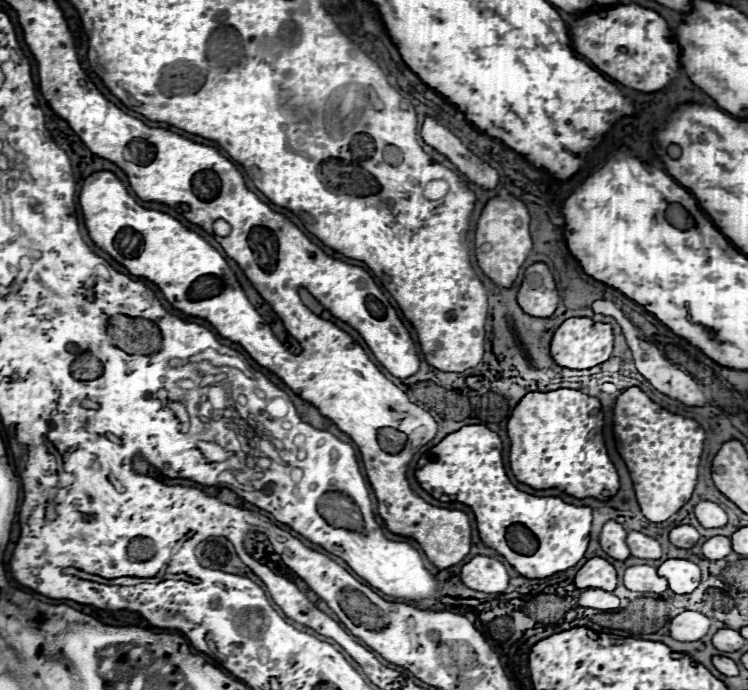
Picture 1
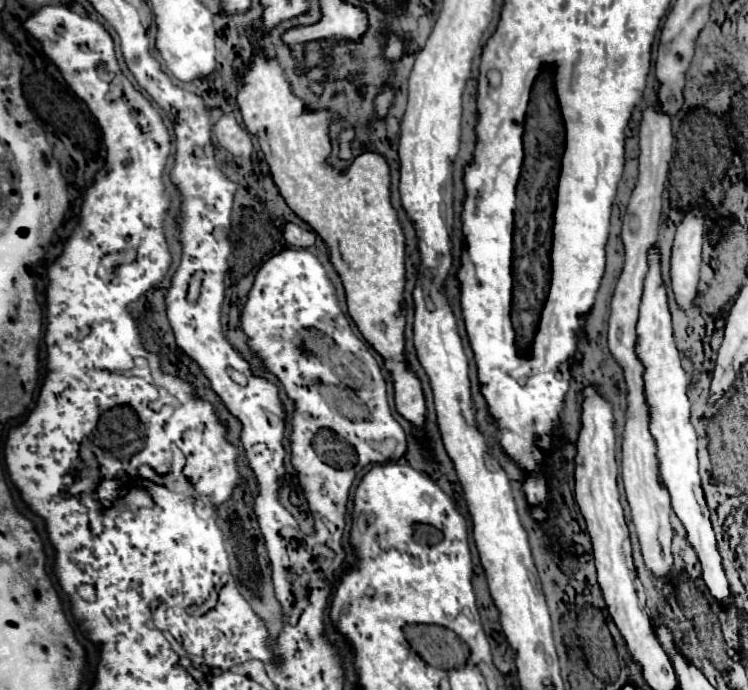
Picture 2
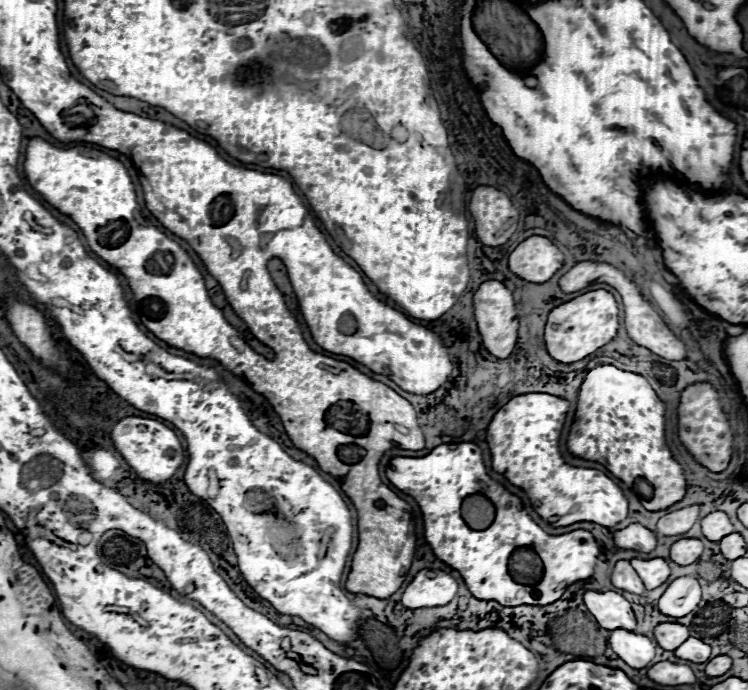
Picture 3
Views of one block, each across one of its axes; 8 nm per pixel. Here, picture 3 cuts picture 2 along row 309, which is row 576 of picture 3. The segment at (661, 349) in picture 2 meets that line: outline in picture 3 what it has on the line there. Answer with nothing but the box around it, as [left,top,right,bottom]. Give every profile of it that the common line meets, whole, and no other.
[630,558,670,590]

